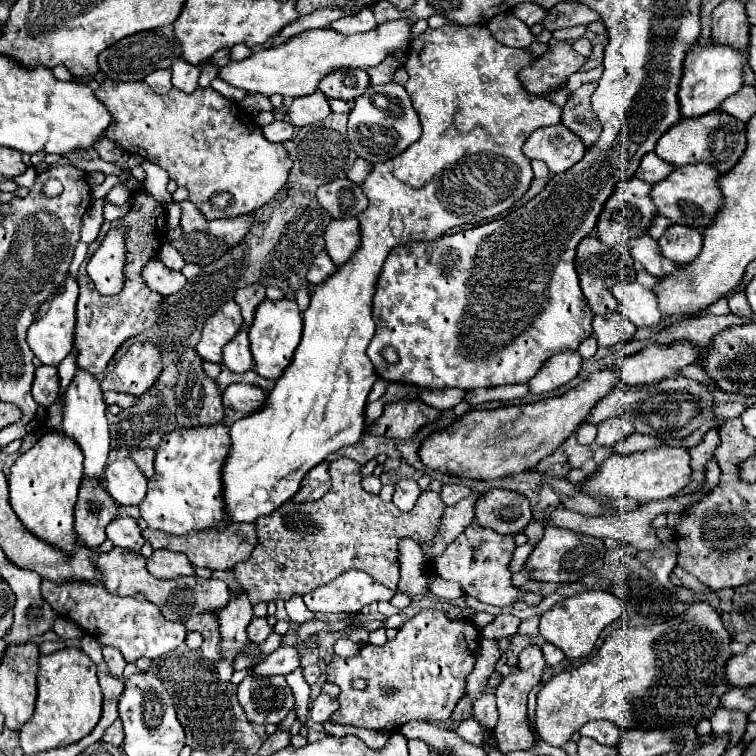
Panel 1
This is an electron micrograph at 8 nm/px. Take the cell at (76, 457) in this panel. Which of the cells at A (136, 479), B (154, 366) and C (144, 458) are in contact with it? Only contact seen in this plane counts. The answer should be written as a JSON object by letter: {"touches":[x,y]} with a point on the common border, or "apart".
{"A":"apart","B":"apart","C":"apart"}

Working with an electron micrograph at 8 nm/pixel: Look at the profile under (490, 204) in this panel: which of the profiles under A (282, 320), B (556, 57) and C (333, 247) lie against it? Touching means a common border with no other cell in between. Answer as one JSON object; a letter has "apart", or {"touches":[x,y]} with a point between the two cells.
{"A":{"touches":[296,346]},"B":{"touches":[522,82]},"C":{"touches":[358,246]}}

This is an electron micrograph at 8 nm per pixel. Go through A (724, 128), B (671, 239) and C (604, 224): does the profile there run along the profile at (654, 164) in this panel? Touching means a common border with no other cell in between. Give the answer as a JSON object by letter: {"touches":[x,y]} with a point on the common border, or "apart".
{"A":{"touches":[663,159]},"B":"apart","C":{"touches":[642,180]}}

